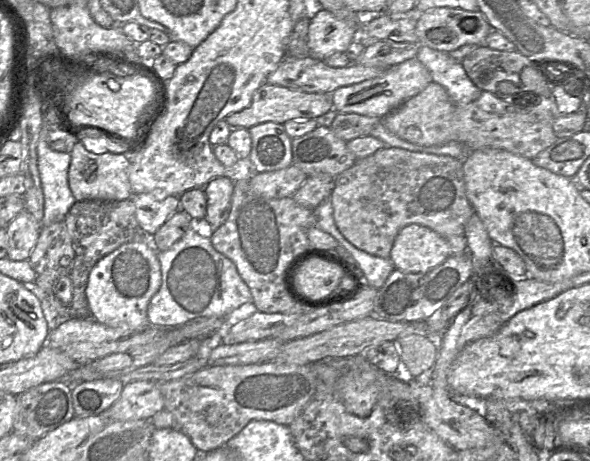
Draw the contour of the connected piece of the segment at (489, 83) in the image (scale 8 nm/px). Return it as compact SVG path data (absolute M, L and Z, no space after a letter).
M478 46L466 56L462 65L471 81L482 91L498 93L498 84L502 81L513 82L517 86L517 92L524 91L521 82L521 72L525 67L535 66L542 62L531 61L517 50L499 51L488 46Z

